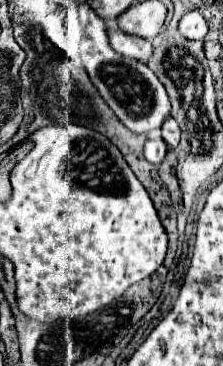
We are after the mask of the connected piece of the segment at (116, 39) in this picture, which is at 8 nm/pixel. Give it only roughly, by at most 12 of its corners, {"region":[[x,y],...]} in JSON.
{"region":[[108,26],[112,48],[140,62],[154,54],[152,42]]}

